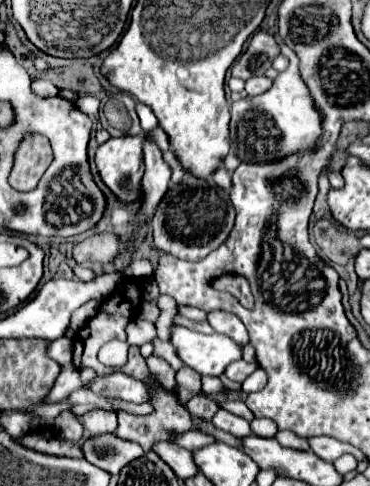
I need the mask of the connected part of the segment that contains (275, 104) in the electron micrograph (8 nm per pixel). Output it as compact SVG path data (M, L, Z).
M280 42L279 46L289 59L289 67L279 73L269 91L255 97L245 97L231 105L231 151L243 161L273 161L287 157L299 149L303 149L305 153L313 149L315 139L321 133L319 113L313 105L307 85L299 75L299 59L284 42Z

